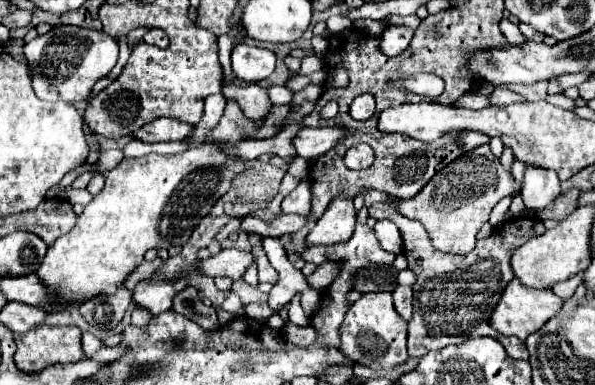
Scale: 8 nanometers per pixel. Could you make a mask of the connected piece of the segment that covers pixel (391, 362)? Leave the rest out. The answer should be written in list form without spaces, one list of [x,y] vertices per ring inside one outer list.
[[[365,293],[357,299],[341,325],[343,355],[371,369],[391,369],[407,361],[407,321],[393,307],[391,293]]]

